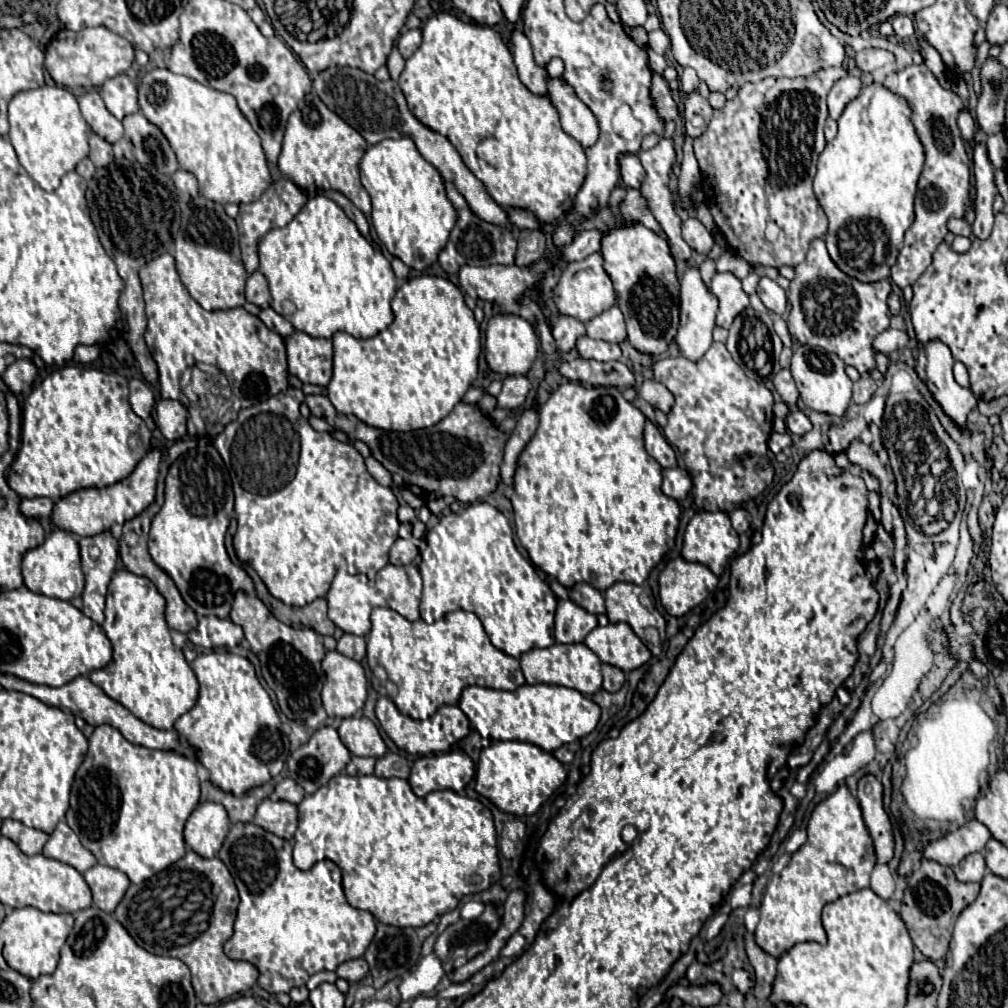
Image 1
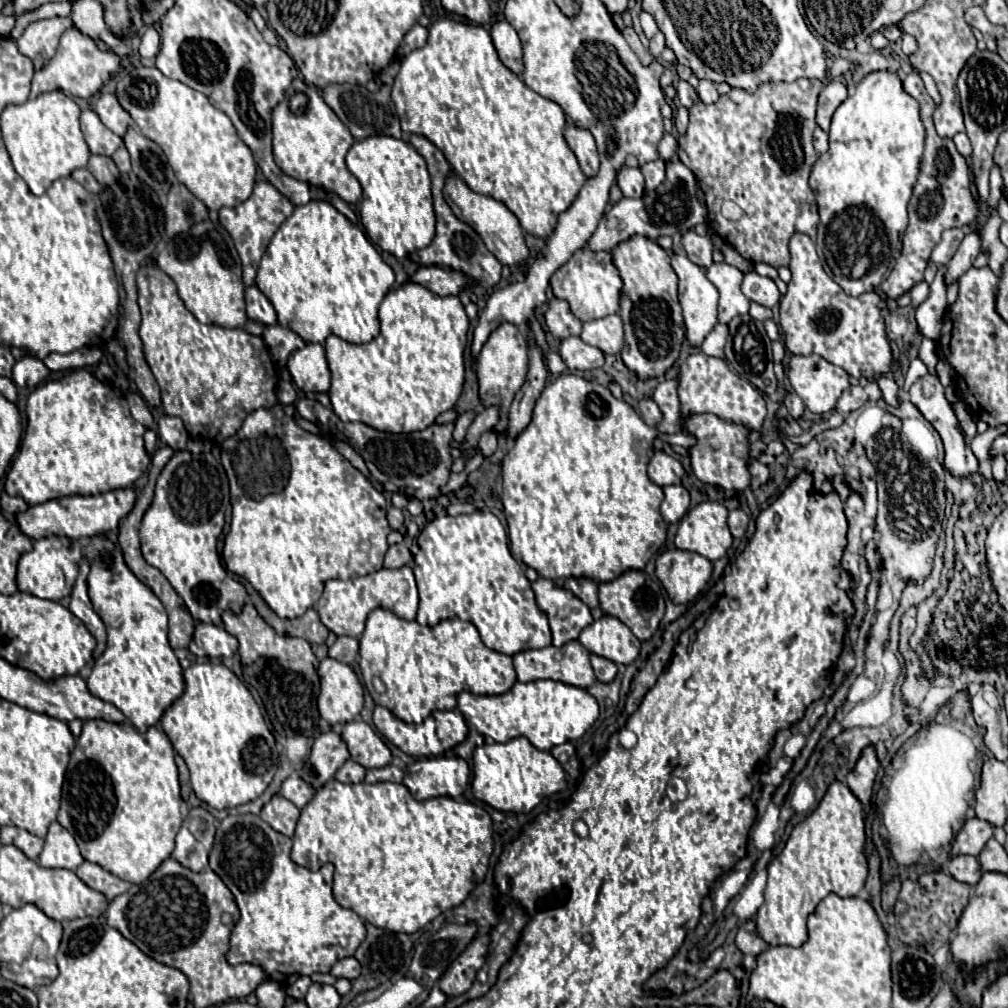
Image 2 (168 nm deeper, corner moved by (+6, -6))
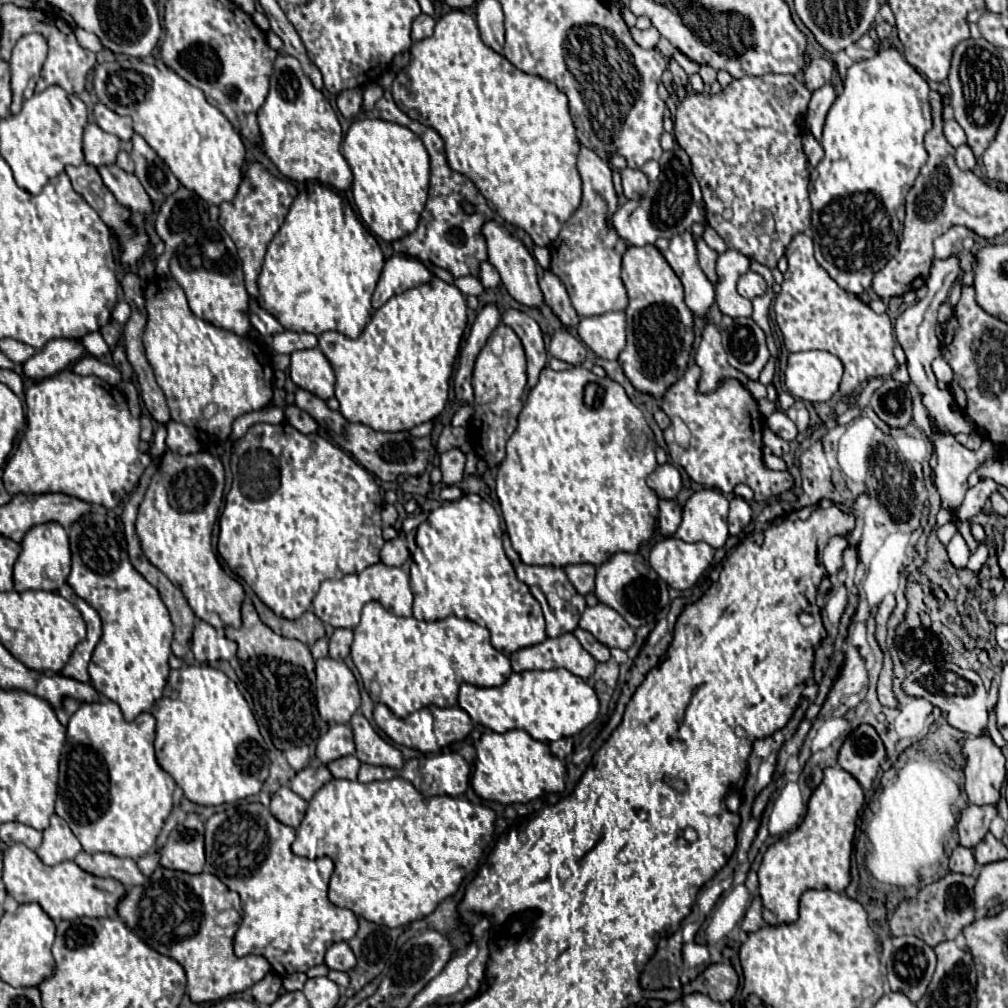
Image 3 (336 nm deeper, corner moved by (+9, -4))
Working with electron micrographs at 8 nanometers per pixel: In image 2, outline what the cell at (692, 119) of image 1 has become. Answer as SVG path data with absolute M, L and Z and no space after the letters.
M680 81L678 87L676 87L676 91L678 91L680 105L686 107L686 109L690 109L698 101L698 93L692 89L692 85L688 81Z

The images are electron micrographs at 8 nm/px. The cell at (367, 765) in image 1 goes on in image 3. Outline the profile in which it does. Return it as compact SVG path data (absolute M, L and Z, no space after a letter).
M345 755L345 757L331 761L327 767L329 767L329 771L333 773L335 779L355 781L357 773L359 773L359 759L355 755Z

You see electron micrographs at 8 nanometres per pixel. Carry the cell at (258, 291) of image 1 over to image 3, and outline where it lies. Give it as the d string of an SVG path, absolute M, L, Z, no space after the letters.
M250 302L249 317L253 328L265 337L283 331L279 321L273 315L269 315L263 307L259 307L257 302Z

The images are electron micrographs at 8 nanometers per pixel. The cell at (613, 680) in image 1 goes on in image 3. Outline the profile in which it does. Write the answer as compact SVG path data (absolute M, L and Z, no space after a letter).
M577 627L573 633L575 633L575 637L581 641L581 645L583 645L583 647L585 647L597 661L603 663L603 661L607 661L607 659L611 657L611 655L609 655L609 649L607 649L605 645L601 645L589 631Z

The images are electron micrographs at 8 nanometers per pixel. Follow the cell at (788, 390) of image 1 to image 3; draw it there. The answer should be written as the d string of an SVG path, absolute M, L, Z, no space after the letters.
M797 399L795 405L787 409L787 415L789 415L789 419L797 425L797 429L799 429L801 433L807 431L807 427L809 427L809 411L807 411L807 407L805 407L805 403L803 403L801 399Z

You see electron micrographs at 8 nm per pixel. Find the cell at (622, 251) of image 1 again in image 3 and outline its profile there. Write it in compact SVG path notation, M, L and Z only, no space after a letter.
M631 245L623 255L623 283L629 295L627 313L627 347L619 363L641 393L663 397L665 389L685 375L693 349L693 311L683 301L683 285L671 265L655 245Z

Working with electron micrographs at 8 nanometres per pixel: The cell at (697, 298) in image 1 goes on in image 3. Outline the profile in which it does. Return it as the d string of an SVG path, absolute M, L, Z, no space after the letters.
M691 231L675 235L663 255L685 287L685 303L697 317L707 317L715 301L715 289L697 263L697 247Z

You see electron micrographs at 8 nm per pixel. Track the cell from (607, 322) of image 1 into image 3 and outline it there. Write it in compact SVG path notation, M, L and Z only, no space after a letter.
M619 311L583 317L579 321L577 333L597 357L613 361L625 349L625 313Z

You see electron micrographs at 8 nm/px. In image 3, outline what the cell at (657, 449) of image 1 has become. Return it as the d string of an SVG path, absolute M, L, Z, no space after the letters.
M665 463L665 465L659 465L647 477L647 485L657 493L659 499L675 499L677 493L681 491L681 475L673 465Z

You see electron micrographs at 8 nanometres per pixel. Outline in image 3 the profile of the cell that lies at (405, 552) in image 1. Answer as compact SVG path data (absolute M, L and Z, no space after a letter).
M399 537L387 541L381 549L381 563L385 563L385 565L401 567L407 559L409 559L409 549L405 547L405 543Z

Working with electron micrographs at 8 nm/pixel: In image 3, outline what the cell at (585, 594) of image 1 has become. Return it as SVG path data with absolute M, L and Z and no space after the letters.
M575 563L575 565L565 565L563 571L567 573L569 581L573 587L581 593L587 595L595 591L595 565L591 563Z

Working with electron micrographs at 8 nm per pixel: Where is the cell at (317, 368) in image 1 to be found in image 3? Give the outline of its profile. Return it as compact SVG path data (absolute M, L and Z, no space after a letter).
M315 347L315 349L305 349L305 351L295 351L291 355L291 365L289 373L295 385L301 389L311 391L313 395L321 399L333 397L333 387L335 387L335 373L331 369L331 363L325 359L325 355Z

